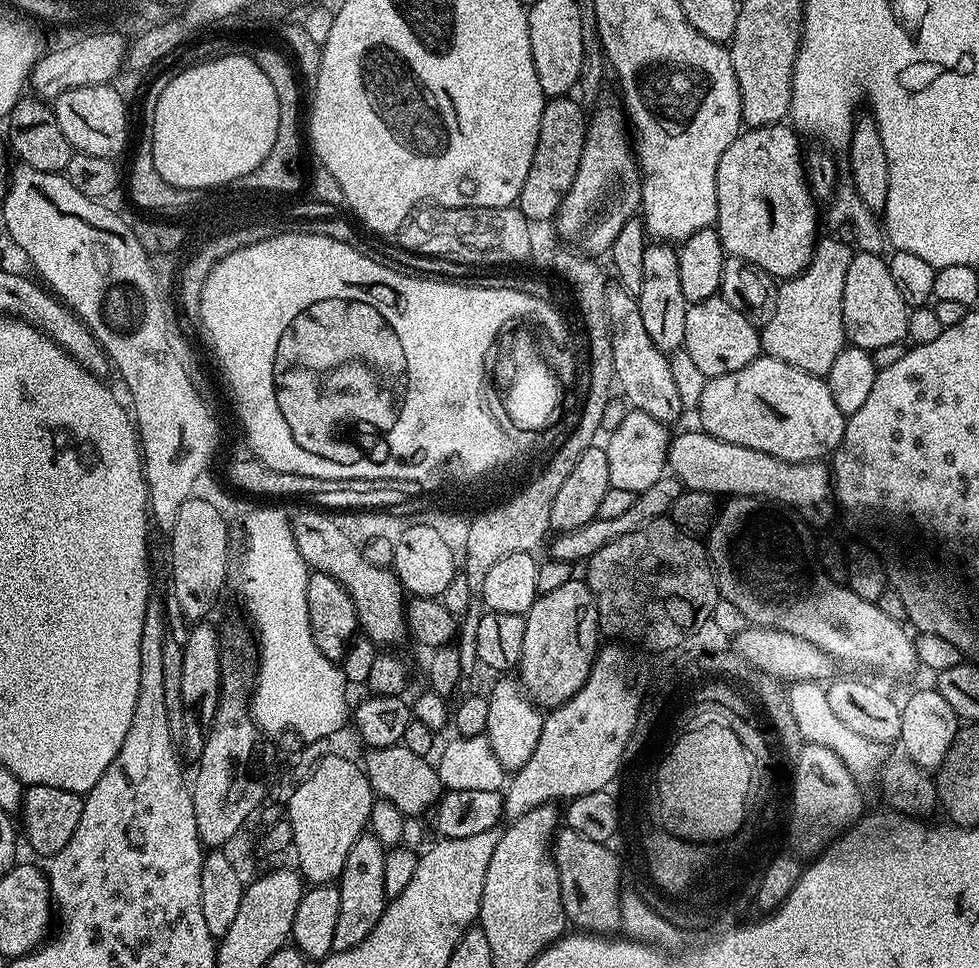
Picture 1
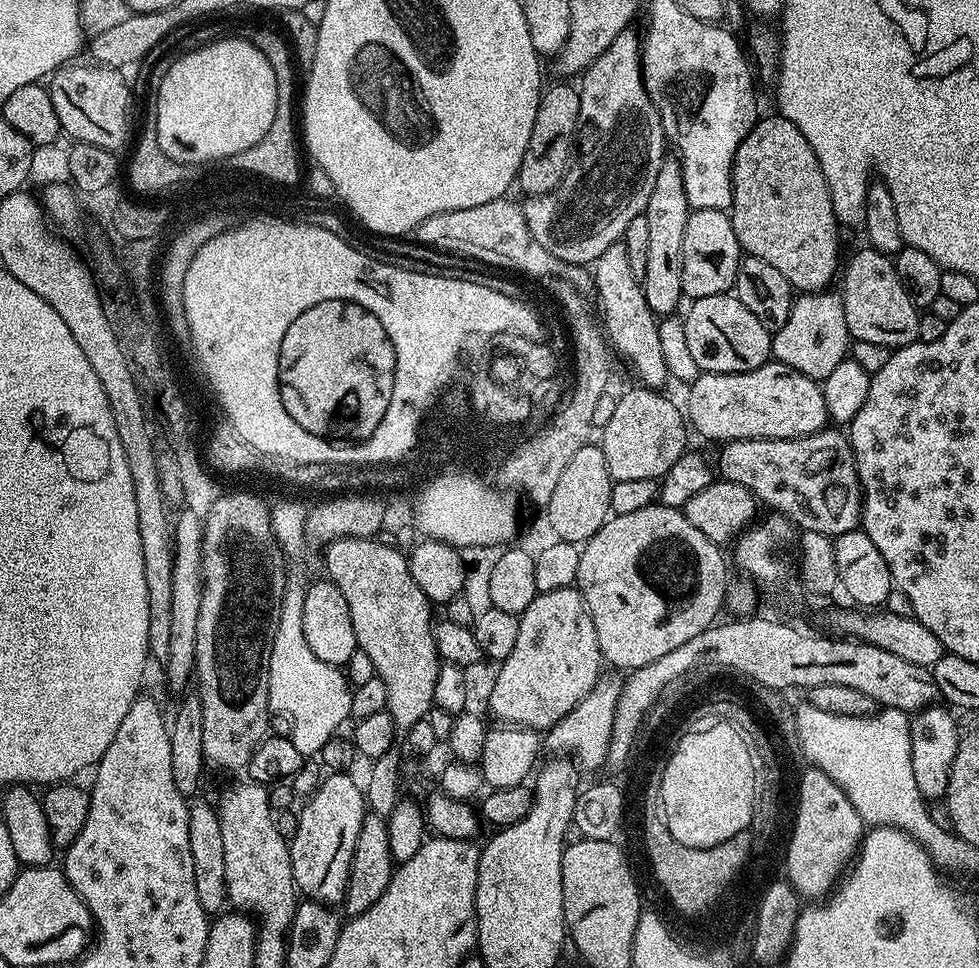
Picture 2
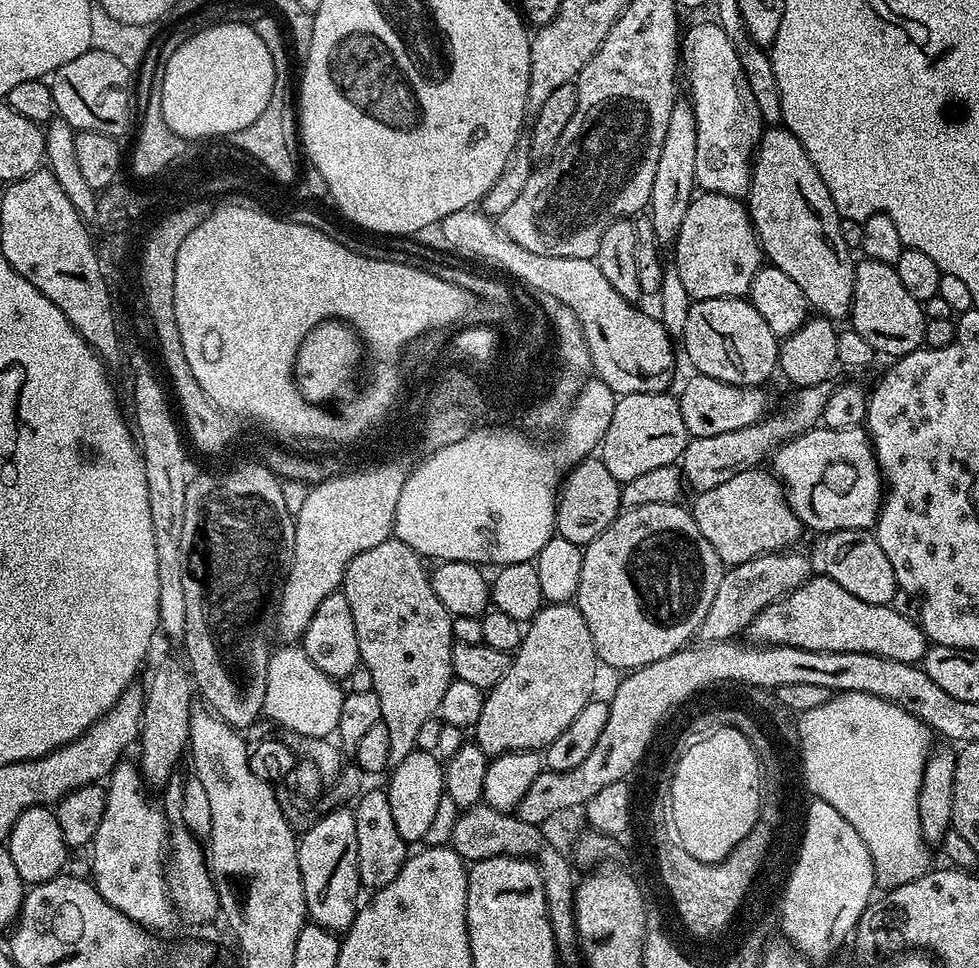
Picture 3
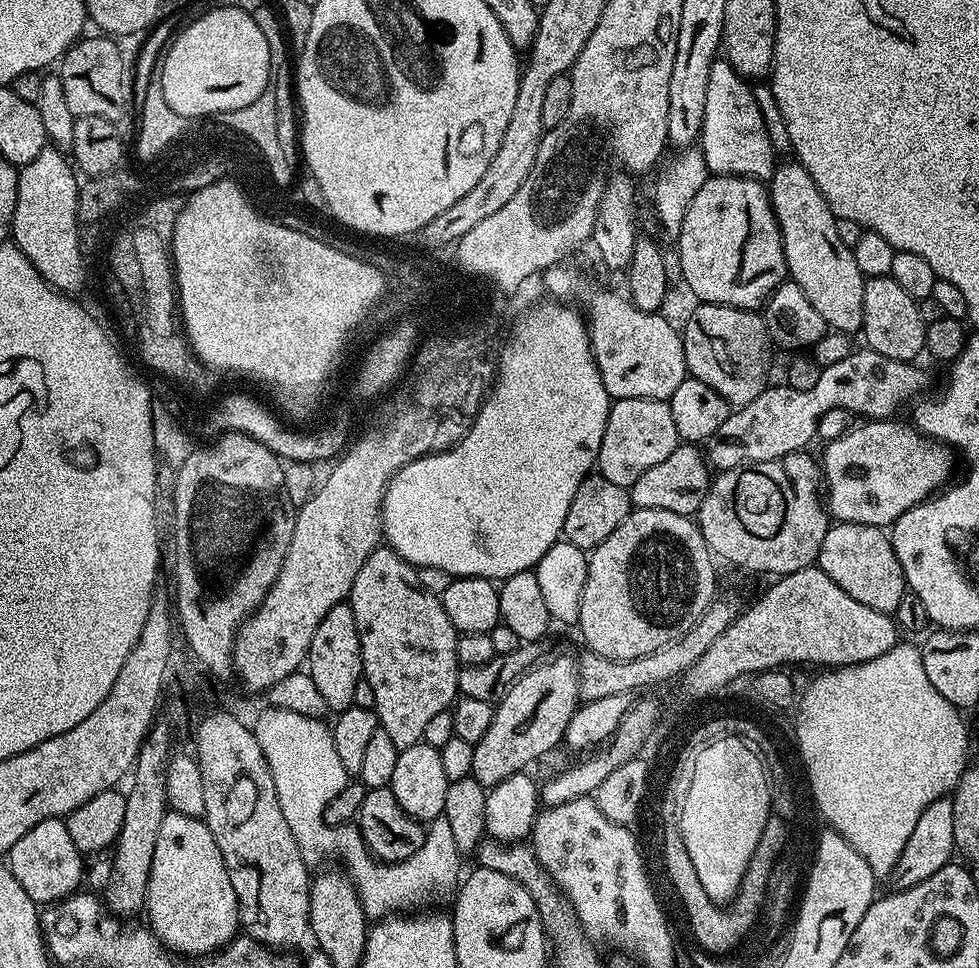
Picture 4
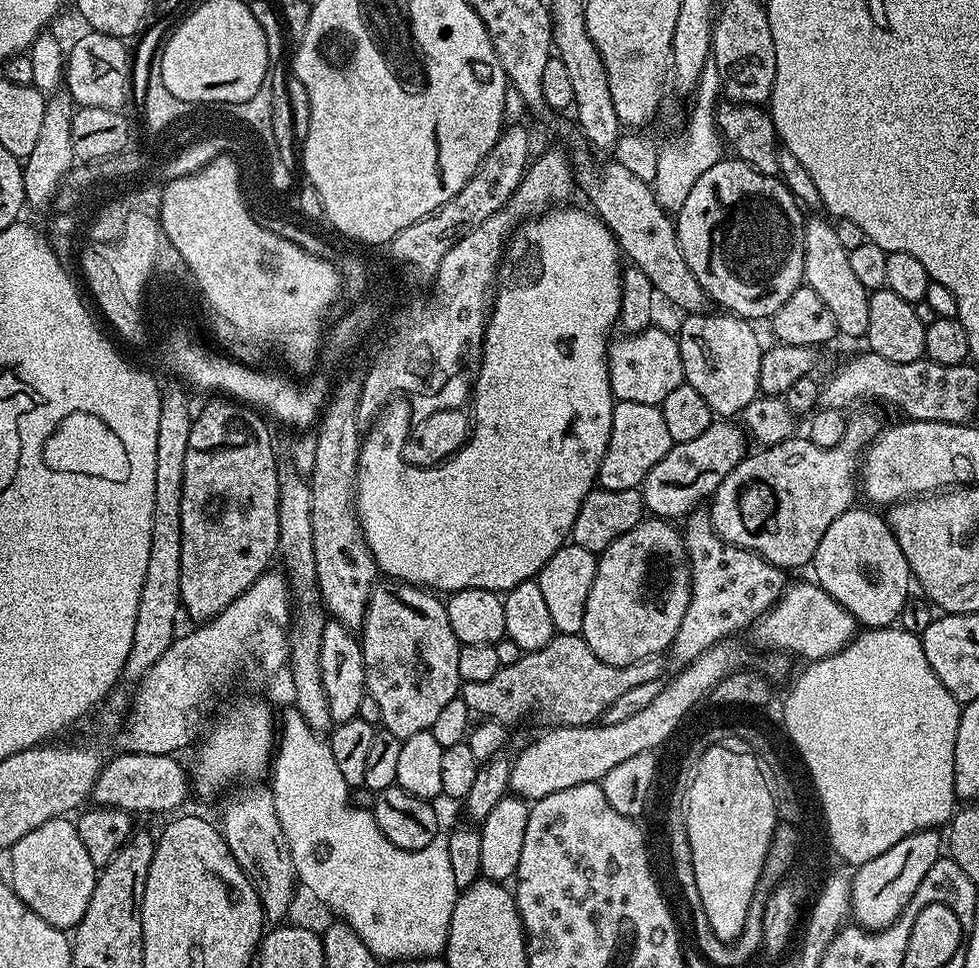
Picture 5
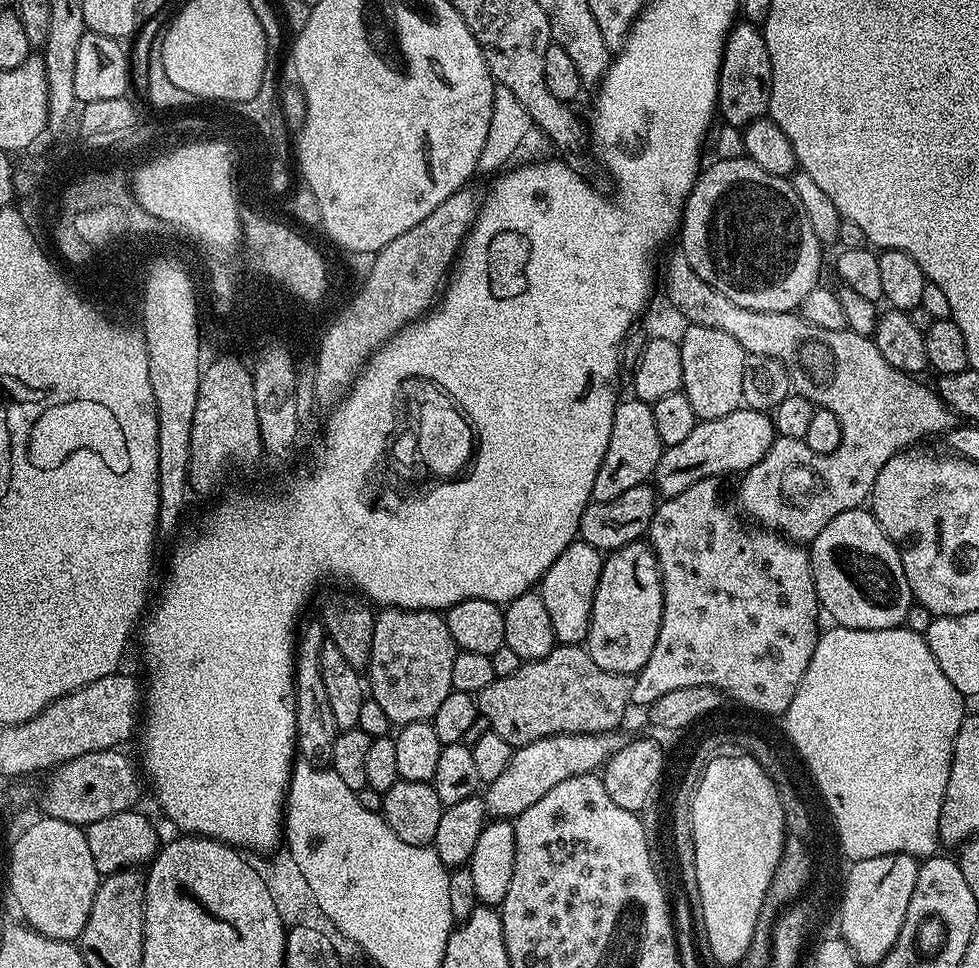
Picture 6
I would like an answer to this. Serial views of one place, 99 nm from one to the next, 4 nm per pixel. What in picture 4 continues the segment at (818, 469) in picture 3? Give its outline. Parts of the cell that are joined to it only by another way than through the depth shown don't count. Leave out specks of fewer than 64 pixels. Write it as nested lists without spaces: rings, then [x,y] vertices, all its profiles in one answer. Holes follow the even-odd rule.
[[[896,418],[865,419],[857,428],[856,425],[849,427],[842,438],[829,440],[823,445],[822,488],[826,493],[826,511],[833,521],[841,524],[865,524],[888,530],[895,520],[906,514],[906,510],[918,506],[949,483],[953,449],[919,432],[911,423],[899,424],[898,421]]]

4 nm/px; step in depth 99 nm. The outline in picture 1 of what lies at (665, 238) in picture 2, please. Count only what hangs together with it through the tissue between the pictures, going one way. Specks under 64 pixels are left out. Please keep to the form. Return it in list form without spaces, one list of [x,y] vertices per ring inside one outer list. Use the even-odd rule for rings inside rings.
[[[649,243],[643,262],[642,290],[636,296],[636,301],[642,310],[646,334],[650,334],[654,346],[666,354],[683,349],[689,303],[682,294],[682,281],[678,279],[678,251],[671,243]]]

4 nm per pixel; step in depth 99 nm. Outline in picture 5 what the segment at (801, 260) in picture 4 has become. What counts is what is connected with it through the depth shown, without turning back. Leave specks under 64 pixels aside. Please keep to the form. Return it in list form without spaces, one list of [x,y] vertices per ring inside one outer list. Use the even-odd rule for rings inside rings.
[[[809,219],[804,230],[804,284],[814,290],[822,302],[826,302],[830,314],[834,314],[836,331],[841,337],[867,337],[870,326],[870,289],[858,282],[854,269],[850,267],[848,251],[838,242],[835,227],[827,219],[824,220]]]

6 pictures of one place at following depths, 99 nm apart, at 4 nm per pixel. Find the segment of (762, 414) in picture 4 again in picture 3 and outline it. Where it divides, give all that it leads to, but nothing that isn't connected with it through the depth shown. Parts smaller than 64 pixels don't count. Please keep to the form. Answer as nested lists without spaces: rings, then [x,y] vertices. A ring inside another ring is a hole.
[[[828,382],[801,388],[781,412],[773,411],[771,414],[765,414],[758,422],[742,426],[742,430],[729,430],[726,434],[713,436],[691,437],[682,457],[683,483],[691,491],[693,488],[693,493],[699,494],[706,490],[714,490],[714,486],[722,486],[722,482],[734,478],[734,474],[742,474],[747,468],[763,465],[777,448],[784,445],[784,441],[801,436],[803,432],[809,432],[821,423],[824,407],[832,389],[833,385]]]

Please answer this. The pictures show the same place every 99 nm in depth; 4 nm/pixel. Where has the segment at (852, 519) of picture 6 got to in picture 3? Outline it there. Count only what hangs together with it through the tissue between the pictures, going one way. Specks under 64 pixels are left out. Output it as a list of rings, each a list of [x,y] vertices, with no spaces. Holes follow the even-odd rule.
[[[842,530],[829,532],[824,540],[824,568],[823,571],[842,590],[850,590],[854,598],[862,598],[862,602],[871,604],[891,605],[898,585],[894,578],[894,566],[890,566],[890,558],[878,546],[875,535],[868,530]]]

